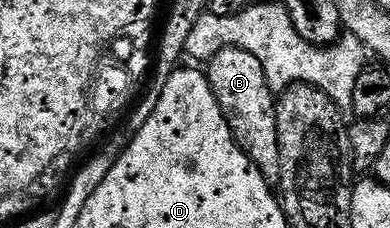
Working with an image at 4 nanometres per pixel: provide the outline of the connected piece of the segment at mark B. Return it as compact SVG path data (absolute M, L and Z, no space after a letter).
M225 48L220 50L208 62L205 69L206 79L210 81L210 89L214 92L220 110L225 110L234 125L233 134L238 135L236 143L260 170L262 177L272 186L282 178L280 170L280 142L276 126L276 93L268 86L268 78L264 74L264 66L260 66L260 58L248 54L248 50Z

